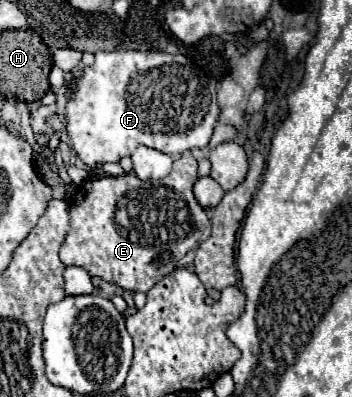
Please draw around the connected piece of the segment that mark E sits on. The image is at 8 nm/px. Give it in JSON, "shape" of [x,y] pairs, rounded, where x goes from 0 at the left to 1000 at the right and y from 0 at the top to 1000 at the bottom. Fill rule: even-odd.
{"shape":[[[517,390],[494,406],[483,441],[449,456],[403,456],[381,436],[341,446],[284,446],[233,461],[199,521],[199,587],[170,622],[170,657],[182,668],[239,673],[261,698],[330,713],[364,733],[426,733],[466,693],[506,673],[534,673],[563,617],[597,592],[597,552],[568,511],[551,501],[545,466],[563,451],[563,416],[545,390]]]}

